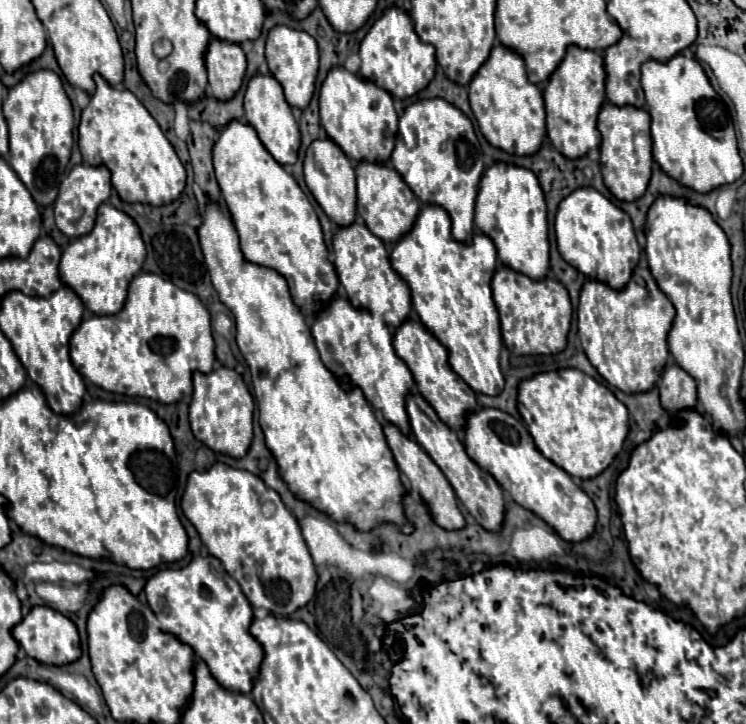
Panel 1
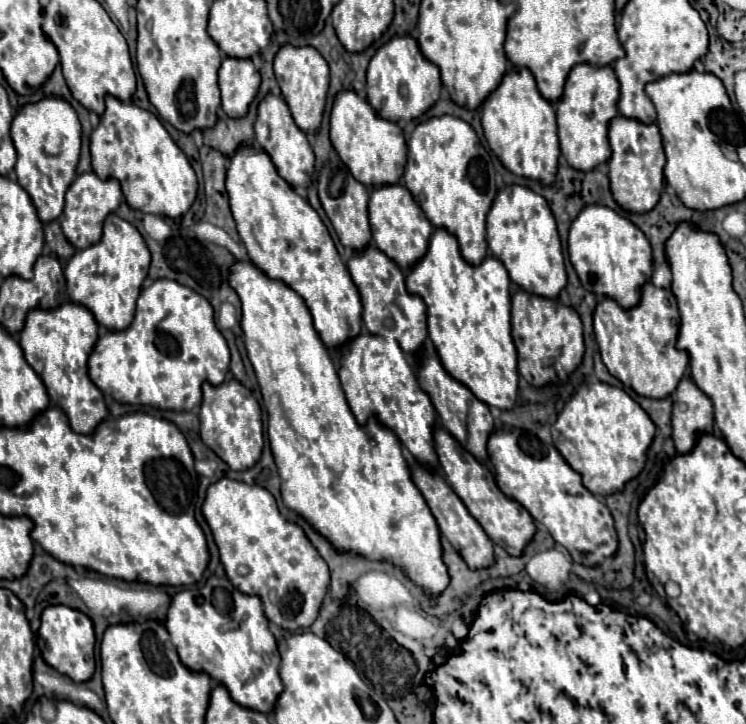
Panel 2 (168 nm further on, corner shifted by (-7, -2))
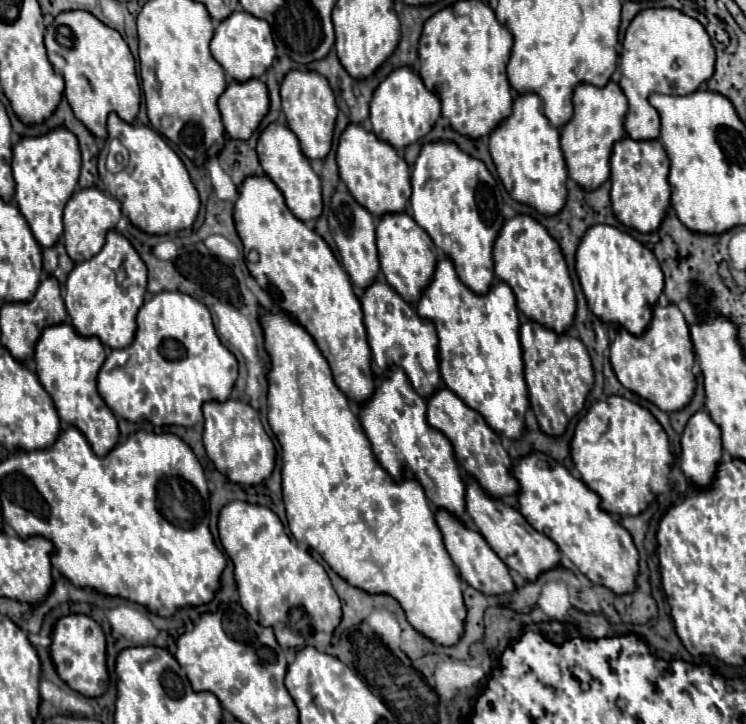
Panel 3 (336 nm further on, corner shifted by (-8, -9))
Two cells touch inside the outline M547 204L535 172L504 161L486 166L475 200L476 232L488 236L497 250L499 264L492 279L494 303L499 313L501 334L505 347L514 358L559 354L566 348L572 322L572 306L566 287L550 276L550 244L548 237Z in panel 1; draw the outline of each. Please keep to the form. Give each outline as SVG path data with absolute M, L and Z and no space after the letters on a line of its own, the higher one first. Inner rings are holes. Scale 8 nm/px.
M504 161L486 166L475 200L476 232L488 236L497 250L500 265L507 265L532 280L550 276L550 244L547 204L535 172Z
M498 265L491 283L492 295L499 313L505 347L514 358L559 354L566 348L572 322L572 306L566 287L552 276L532 280L507 265Z

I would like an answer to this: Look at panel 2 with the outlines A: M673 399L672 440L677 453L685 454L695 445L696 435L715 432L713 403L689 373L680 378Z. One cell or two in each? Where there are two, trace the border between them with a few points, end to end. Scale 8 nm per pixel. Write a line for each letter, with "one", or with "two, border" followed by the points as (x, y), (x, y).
A: one

